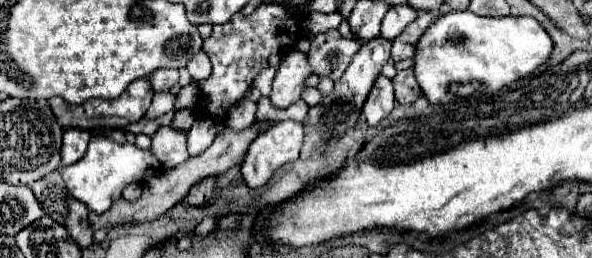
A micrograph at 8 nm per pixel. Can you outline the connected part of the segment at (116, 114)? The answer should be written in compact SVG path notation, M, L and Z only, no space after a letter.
M139 78L135 82L129 84L129 88L119 96L119 98L113 98L113 100L103 100L103 98L93 98L93 100L87 100L79 106L71 106L67 104L63 98L55 96L49 100L49 108L53 110L59 126L63 128L79 128L79 130L91 130L91 128L97 128L97 126L113 126L113 128L123 128L131 122L139 122L149 104L151 104L151 98L153 98L153 88L151 88L151 82L149 78Z

